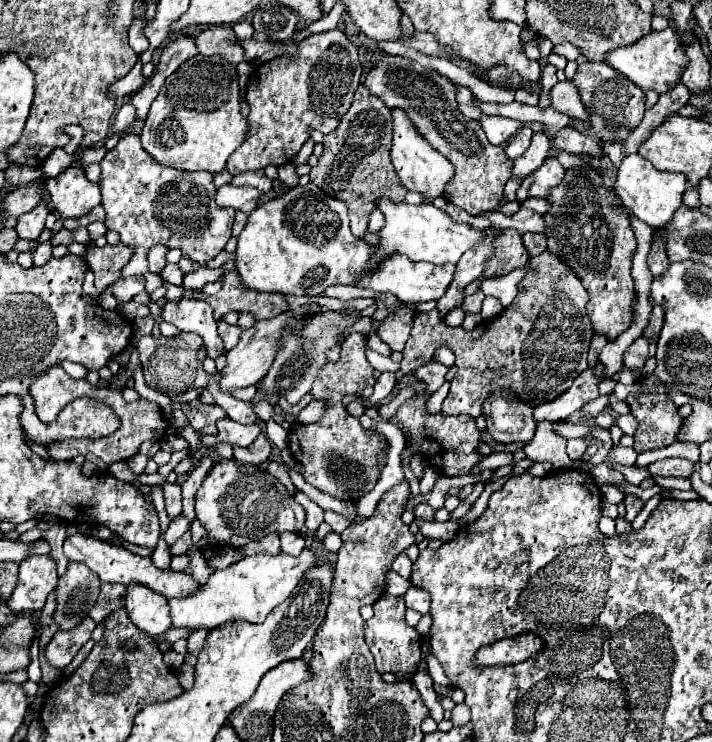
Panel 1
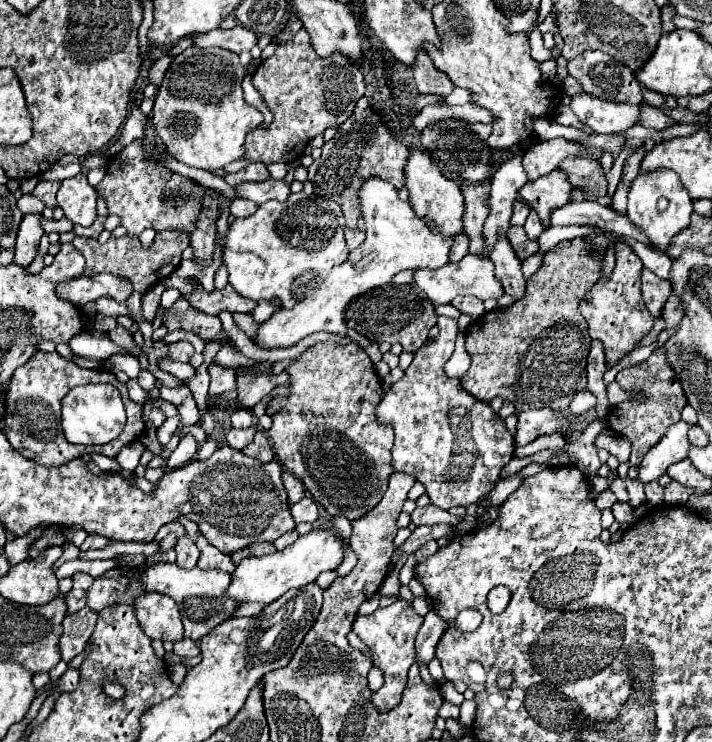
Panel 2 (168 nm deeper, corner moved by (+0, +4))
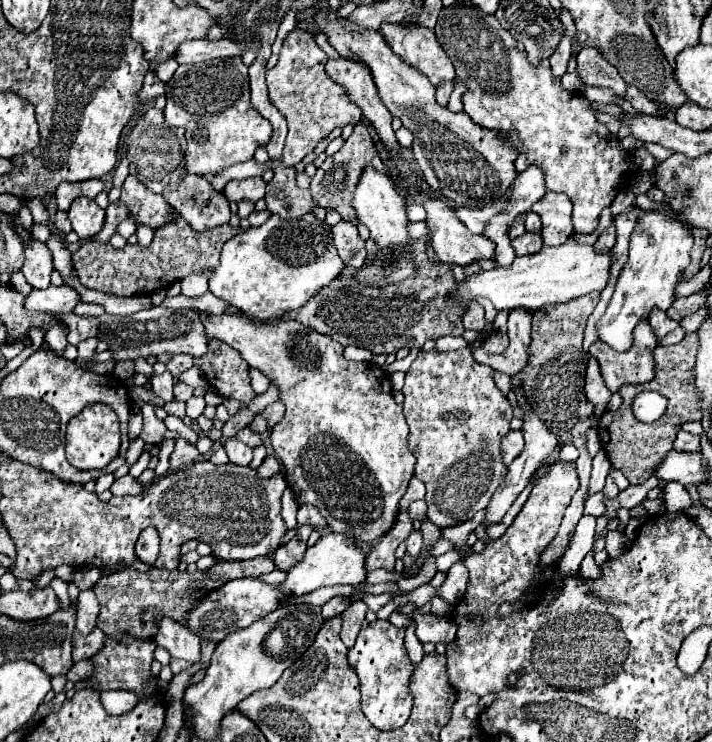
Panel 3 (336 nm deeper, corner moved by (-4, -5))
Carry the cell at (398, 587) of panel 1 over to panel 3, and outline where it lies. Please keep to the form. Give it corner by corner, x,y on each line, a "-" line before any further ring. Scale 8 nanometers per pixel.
408,617
410,624
406,628
405,633
405,647
408,651
408,655
413,665
417,665
423,659
424,650
423,644
420,643
419,639
416,637
415,629
416,629
416,621
412,619
412,617

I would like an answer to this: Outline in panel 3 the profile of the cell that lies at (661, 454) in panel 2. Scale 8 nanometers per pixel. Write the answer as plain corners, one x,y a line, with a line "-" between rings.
650,475
642,485
630,485
628,489
620,491
620,495
618,495
616,499
608,499
608,501
606,501
606,509
618,509
618,507
628,507
628,509
632,509
632,507
640,505
642,499
648,495
648,491
654,489
654,487
658,487
658,485
662,485
662,483
658,481
658,477

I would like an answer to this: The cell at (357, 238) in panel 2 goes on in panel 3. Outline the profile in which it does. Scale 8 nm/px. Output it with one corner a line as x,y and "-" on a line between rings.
340,221
332,227
332,235
334,235
334,245
336,245
344,265
358,269
358,265
362,265
366,259
366,247
358,235
356,225

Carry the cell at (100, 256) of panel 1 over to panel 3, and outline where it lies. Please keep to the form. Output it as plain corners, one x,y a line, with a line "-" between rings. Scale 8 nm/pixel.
176,217
168,227
160,227
154,235
150,247
126,245
124,249
114,249
110,243
86,241
74,255
72,265
76,269
78,281
88,287
102,291
106,295
118,297
136,297
136,295
152,295
158,289
170,287
174,281
184,279
192,273
212,271
218,265
222,245
232,239
242,229
234,229
230,225
220,225
206,233
194,233
186,219

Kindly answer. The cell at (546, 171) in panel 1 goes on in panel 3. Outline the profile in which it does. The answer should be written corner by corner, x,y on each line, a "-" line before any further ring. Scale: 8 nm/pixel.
546,193
540,201
532,205
532,211
542,219
542,239
544,245
562,245
572,233
572,205
564,193

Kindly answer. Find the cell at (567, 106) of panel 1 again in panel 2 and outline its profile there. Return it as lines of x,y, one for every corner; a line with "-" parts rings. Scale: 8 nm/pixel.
590,94
572,98
570,108
580,118
580,122
588,124
596,134
626,132
634,124
640,124
640,106
612,104

